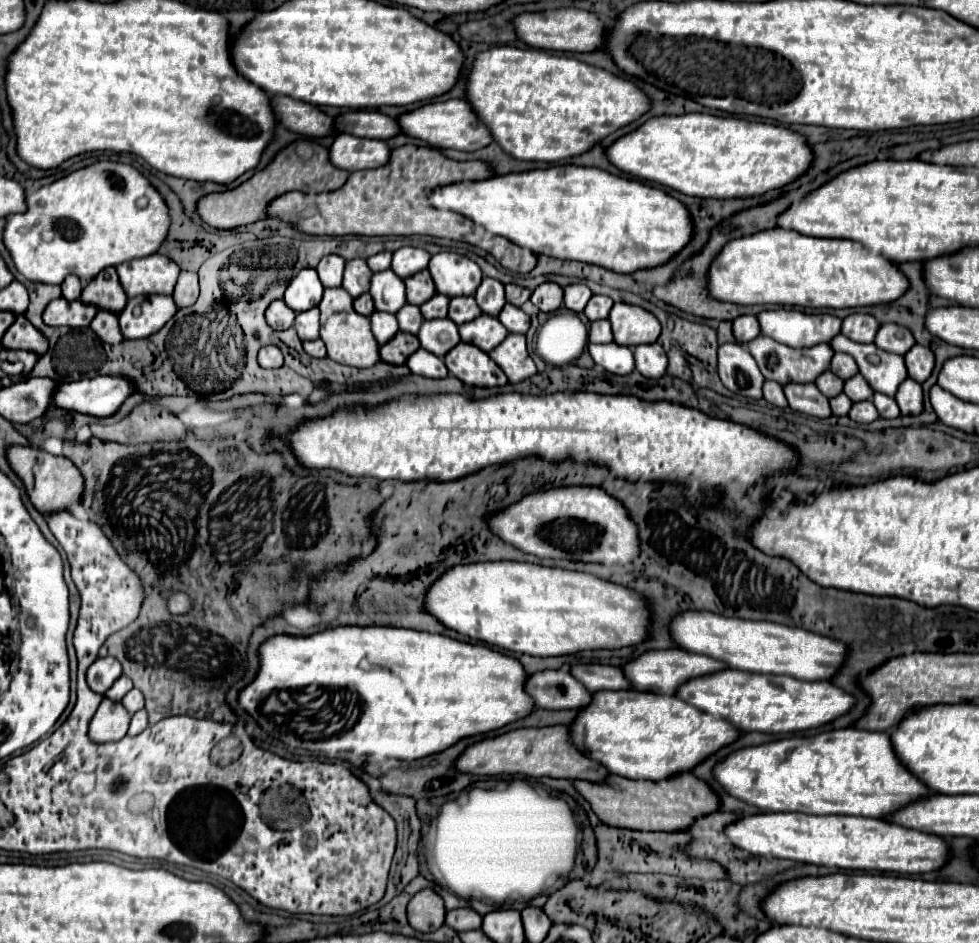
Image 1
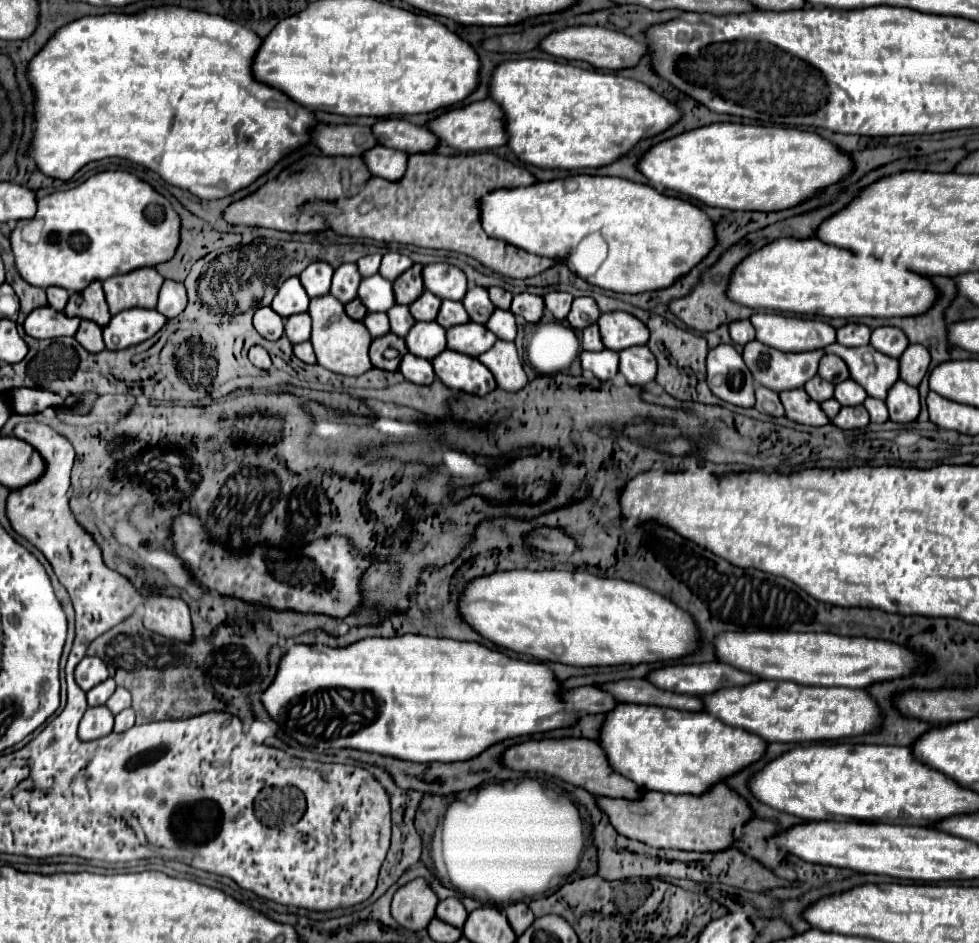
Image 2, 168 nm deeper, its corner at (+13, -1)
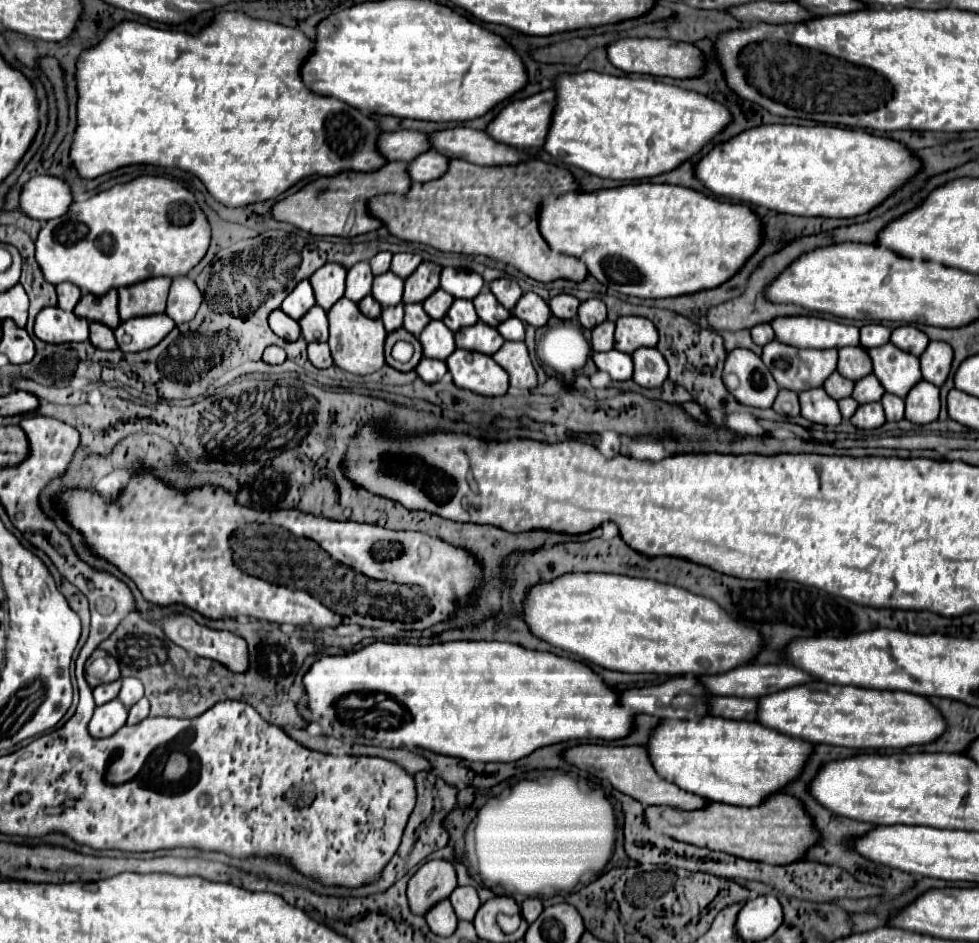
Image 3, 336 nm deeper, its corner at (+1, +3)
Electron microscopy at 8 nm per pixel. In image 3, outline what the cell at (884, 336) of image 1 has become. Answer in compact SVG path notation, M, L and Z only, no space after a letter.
M900 325L900 327L896 327L894 331L892 331L892 337L890 337L890 341L896 345L896 347L900 347L900 349L904 349L904 351L910 351L912 355L922 355L922 351L926 349L926 345L930 343L930 339L920 331L920 329L916 329L914 325Z

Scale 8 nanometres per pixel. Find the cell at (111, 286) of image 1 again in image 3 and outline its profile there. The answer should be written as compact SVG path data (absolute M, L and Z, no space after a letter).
M110 289L106 295L84 295L80 303L74 307L74 313L78 317L84 317L88 321L98 321L110 329L116 329L120 325L118 315L118 293L116 289Z

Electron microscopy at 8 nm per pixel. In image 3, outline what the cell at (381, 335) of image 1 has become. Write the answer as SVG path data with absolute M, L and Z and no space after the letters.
M394 305L394 307L382 309L380 319L382 319L382 323L384 323L384 327L386 327L388 333L392 333L392 331L396 331L396 329L402 327L402 317L404 317L402 307L404 307L404 305Z

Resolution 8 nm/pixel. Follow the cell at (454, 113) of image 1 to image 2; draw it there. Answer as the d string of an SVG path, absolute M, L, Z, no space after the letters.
M484 99L476 101L468 107L452 109L438 119L434 119L428 127L440 137L442 143L458 149L458 151L486 151L486 149L496 149L508 143L508 131L504 127L504 111L498 107L496 101Z

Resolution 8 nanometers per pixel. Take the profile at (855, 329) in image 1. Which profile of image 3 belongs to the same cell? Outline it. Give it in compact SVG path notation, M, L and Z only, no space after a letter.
M878 323L864 325L860 329L860 345L862 347L880 347L890 341L890 329Z

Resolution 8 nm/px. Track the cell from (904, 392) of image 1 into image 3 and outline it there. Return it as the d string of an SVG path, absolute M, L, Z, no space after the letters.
M928 381L916 383L906 395L906 419L912 423L932 423L940 411L940 391Z

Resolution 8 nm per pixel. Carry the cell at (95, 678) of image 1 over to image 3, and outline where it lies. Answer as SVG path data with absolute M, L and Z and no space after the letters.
M96 649L88 663L86 663L86 681L90 687L98 687L102 683L110 683L120 679L120 669L116 659L112 659L112 655L108 655L102 649Z

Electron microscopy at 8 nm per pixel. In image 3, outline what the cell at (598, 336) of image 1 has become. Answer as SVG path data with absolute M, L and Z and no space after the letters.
M604 321L592 329L592 349L594 351L614 349L614 323L612 321Z

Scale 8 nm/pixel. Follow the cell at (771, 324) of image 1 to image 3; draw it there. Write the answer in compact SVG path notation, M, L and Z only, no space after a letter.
M780 317L772 321L772 329L776 333L776 341L798 349L842 349L846 345L858 345L858 327L820 317Z

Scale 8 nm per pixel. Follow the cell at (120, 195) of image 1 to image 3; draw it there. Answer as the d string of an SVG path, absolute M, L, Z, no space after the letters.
M140 175L128 183L114 185L92 195L86 201L74 201L70 209L52 221L46 221L36 239L36 261L44 279L52 285L72 281L82 291L104 295L110 289L126 287L148 277L186 275L208 251L210 225L198 207L194 195L180 183L156 175Z

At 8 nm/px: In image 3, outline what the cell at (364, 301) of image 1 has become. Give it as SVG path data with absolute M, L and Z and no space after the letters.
M372 295L364 297L364 299L358 303L358 307L360 307L360 311L362 311L366 317L372 317L372 319L380 317L380 311L382 311L380 303L378 303L378 301L376 301Z

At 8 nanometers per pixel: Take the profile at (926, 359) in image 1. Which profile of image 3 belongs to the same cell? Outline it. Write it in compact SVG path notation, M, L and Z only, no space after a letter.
M930 341L926 351L920 355L922 377L928 383L934 383L936 387L940 387L946 381L950 365L952 365L952 347L948 347L948 343Z

